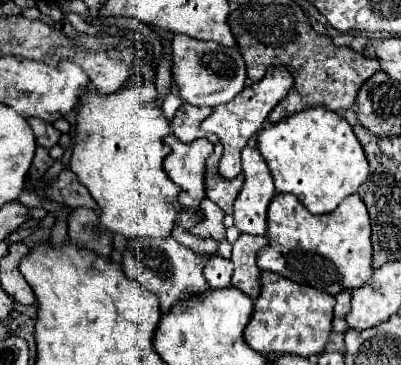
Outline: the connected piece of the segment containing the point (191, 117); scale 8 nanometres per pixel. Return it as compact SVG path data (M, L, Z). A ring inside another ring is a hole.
M183 103L183 105L177 109L175 117L171 119L175 137L181 139L183 143L191 143L191 141L195 141L195 139L199 139L199 137L205 137L205 139L217 143L219 139L217 139L213 133L203 133L203 131L199 129L199 123L201 123L205 117L209 117L211 113L213 113L211 107L193 107L193 105Z

